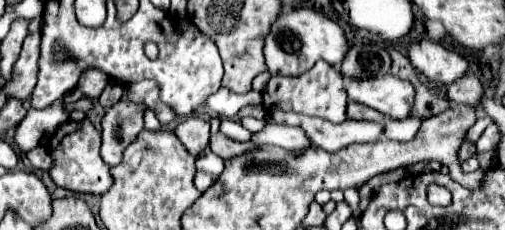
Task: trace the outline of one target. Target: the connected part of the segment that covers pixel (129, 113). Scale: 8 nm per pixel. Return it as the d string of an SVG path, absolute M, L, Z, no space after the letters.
M119 100L113 104L107 114L101 120L101 158L105 164L115 166L121 162L123 150L137 138L137 134L143 130L143 114L147 106L135 104L127 100Z

